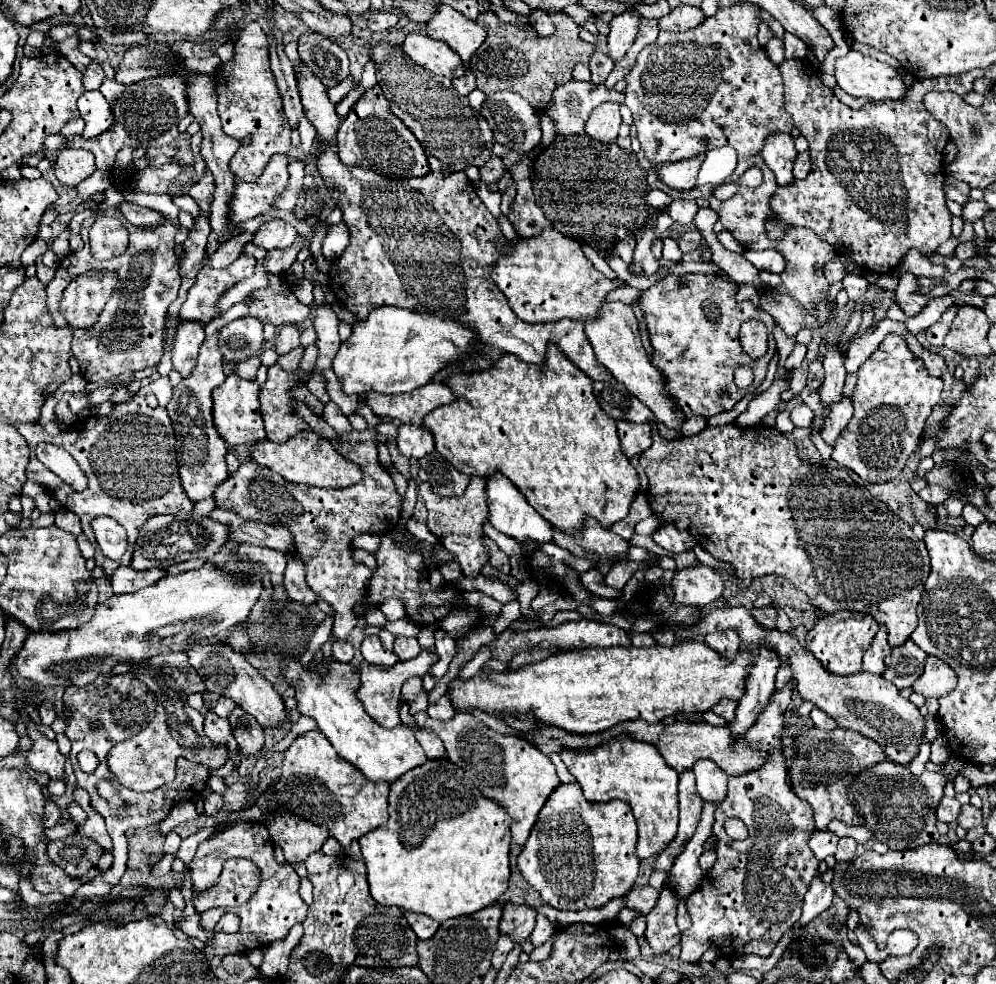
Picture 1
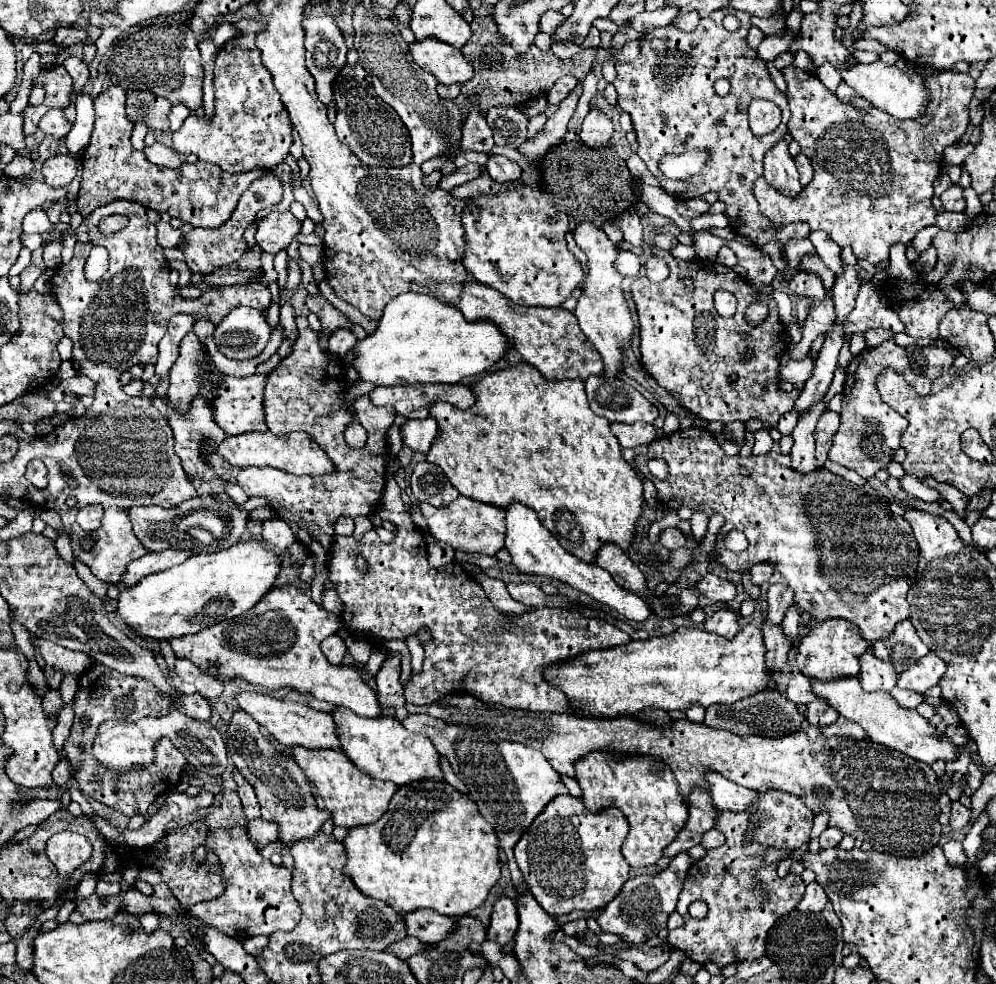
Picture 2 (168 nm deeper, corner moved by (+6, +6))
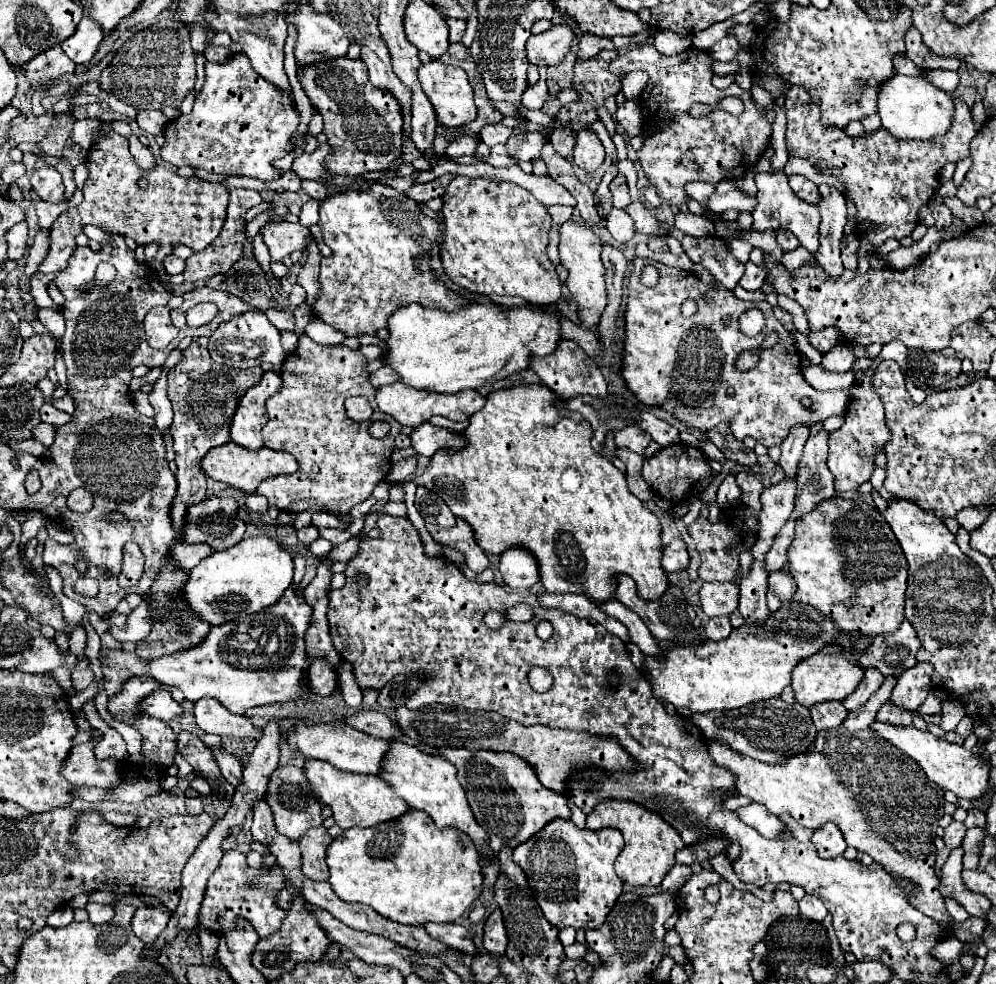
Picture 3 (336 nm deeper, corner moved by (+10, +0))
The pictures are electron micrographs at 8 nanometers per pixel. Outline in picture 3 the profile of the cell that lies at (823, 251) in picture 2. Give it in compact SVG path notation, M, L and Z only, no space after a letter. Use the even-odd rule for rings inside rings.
M769 170L769 172L755 172L755 184L757 184L757 196L759 196L759 204L753 210L753 230L777 230L777 228L787 228L791 230L803 248L807 248L809 252L817 252L819 250L819 210L815 204L809 204L805 200L801 200L797 194L791 192L789 186L789 178L783 170Z

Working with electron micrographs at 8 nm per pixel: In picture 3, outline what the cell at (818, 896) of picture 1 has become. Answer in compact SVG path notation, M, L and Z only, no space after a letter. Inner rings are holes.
M805 894L799 900L799 910L801 910L801 916L815 920L815 922L821 922L827 916L827 908L823 906L823 902L817 896L811 896L811 894Z

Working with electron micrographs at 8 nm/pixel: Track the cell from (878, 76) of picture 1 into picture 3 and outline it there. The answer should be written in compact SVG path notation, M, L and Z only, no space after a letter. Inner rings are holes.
M901 76L881 82L877 88L877 114L881 116L881 124L893 136L903 140L929 140L933 136L945 134L953 116L953 98L951 94L935 88L923 78L917 76Z

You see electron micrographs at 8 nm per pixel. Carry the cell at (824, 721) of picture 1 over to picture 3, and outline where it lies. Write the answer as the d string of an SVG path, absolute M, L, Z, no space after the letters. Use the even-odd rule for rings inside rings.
M815 704L811 708L811 718L817 730L829 730L843 724L847 710L843 704Z

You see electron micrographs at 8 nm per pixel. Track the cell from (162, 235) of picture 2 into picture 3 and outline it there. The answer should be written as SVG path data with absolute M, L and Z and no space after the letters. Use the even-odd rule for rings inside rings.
M169 254L169 256L163 260L163 266L165 266L165 270L167 270L169 274L181 274L183 268L185 268L183 260L177 258L175 254Z

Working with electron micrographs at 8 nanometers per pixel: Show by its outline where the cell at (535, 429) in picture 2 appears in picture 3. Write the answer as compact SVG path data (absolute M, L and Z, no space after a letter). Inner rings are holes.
M521 384L521 386L511 386L505 390L495 390L485 398L485 408L481 408L471 420L469 426L459 432L465 438L465 448L461 450L449 450L443 448L437 452L437 456L431 458L431 462L427 464L425 472L417 478L417 482L425 488L431 488L433 492L437 492L447 506L451 508L451 512L455 516L461 516L463 520L467 520L477 536L477 544L481 544L481 548L485 548L485 552L499 556L501 552L505 552L507 548L513 546L525 546L531 548L531 552L535 554L537 562L539 562L539 570L541 570L541 582L545 586L547 592L579 592L579 594L587 594L593 600L607 600L613 596L615 592L615 574L623 572L627 576L631 576L637 582L639 588L639 596L645 600L657 600L665 588L667 588L667 574L661 566L661 524L657 520L655 514L651 514L643 502L629 492L627 488L627 478L623 472L619 472L613 462L605 460L601 454L597 454L591 448L591 434L593 430L591 425L583 418L579 412L567 409L567 402L561 400L559 396L555 396L551 392L551 388L543 386L543 384Z

